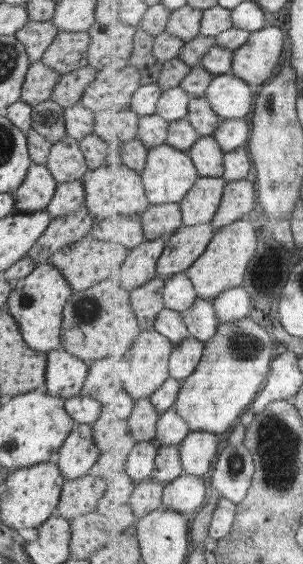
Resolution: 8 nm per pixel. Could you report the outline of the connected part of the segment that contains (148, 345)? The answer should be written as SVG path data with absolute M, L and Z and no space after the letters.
M147 331L142 333L133 349L122 359L127 363L125 369L121 369L121 376L126 383L126 389L133 398L139 399L153 398L163 386L172 378L171 360L177 344L173 339L167 337L160 331Z

